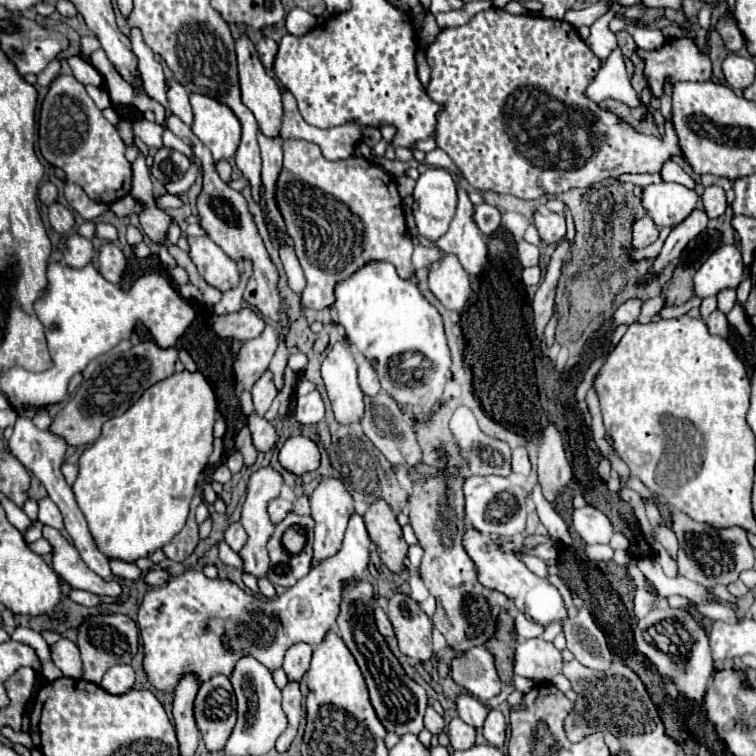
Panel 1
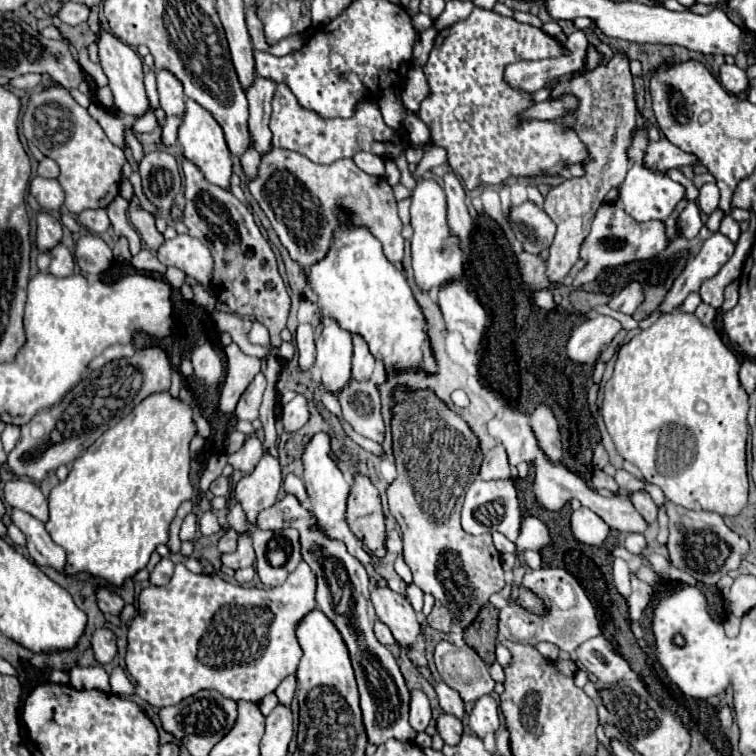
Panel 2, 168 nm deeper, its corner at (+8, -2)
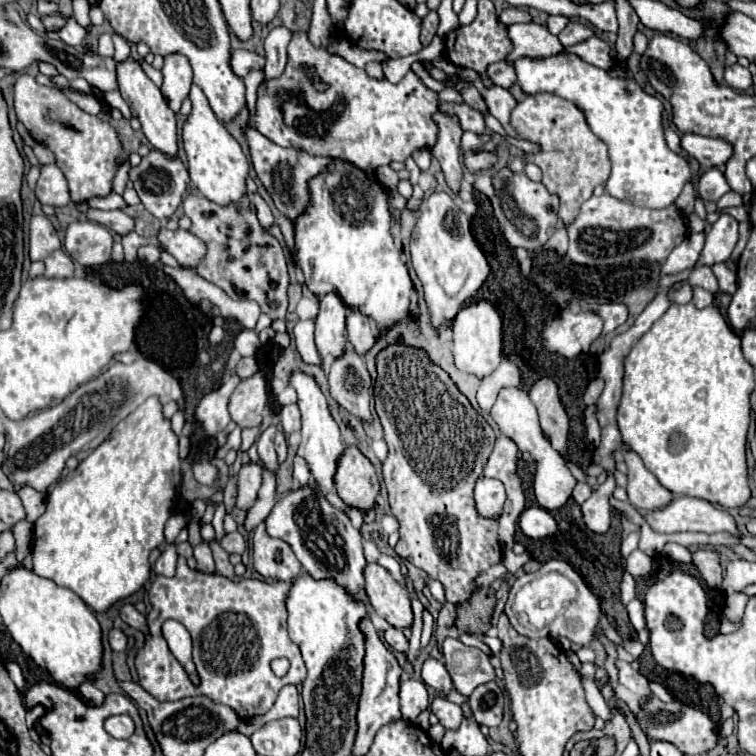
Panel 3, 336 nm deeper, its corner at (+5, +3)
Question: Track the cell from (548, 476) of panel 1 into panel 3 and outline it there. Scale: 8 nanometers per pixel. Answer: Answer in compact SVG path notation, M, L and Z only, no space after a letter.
M540 379L538 383L534 383L528 395L538 409L544 435L550 439L556 451L564 451L568 441L568 415L560 403L554 379Z

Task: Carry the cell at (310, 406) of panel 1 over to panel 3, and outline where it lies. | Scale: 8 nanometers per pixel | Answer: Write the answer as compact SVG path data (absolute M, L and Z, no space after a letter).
M286 405L282 407L280 411L280 421L282 421L282 427L284 427L284 433L290 435L292 431L298 431L302 427L302 415L300 415L300 409L296 405Z

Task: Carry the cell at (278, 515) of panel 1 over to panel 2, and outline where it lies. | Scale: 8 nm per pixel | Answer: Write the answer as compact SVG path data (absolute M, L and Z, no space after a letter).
M285 496L283 500L275 502L271 508L259 512L257 526L261 530L279 530L279 528L291 526L299 532L301 558L309 564L309 568L317 576L317 592L315 592L317 606L337 626L337 630L341 632L349 648L359 694L361 694L363 724L365 724L369 742L379 746L389 738L397 738L401 742L415 740L417 732L409 726L409 720L407 720L409 690L403 682L403 676L399 672L399 666L393 654L373 634L373 624L377 620L377 614L369 598L369 578L363 564L347 552L345 544L339 544L339 540L327 540L327 536L323 536L323 532L315 528L315 516L311 516L311 510L303 508L295 496Z

